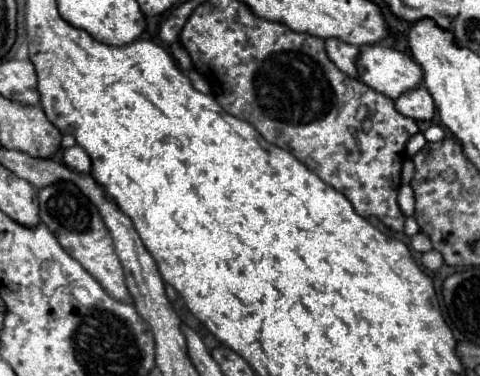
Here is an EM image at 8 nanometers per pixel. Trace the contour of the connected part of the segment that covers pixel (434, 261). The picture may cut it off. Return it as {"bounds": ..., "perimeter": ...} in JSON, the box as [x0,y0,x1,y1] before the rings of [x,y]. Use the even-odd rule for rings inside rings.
{"bounds":[422,251,444,271],"perimeter":[[[428,251],[428,253],[422,253],[422,265],[424,265],[426,269],[436,271],[436,269],[440,269],[440,267],[442,267],[442,263],[444,263],[442,253],[438,253],[438,251]]]}

